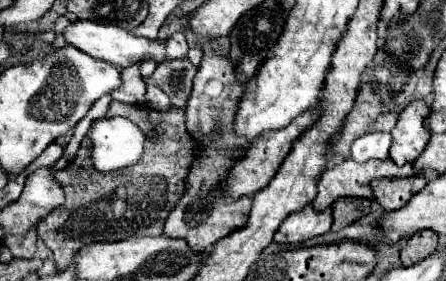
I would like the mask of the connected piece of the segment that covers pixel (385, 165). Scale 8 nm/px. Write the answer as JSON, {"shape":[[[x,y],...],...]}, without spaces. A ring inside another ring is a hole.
{"shape":[[[349,158],[349,160],[345,160],[345,162],[323,172],[323,176],[317,182],[317,196],[313,200],[313,206],[317,210],[325,210],[327,206],[331,206],[341,196],[357,196],[357,198],[373,200],[373,190],[371,190],[373,178],[407,178],[407,176],[411,176],[411,172],[415,174],[413,162],[407,162],[405,166],[397,166],[397,164],[393,164],[391,158],[387,158],[387,160],[369,160],[363,164],[357,164]]]}

